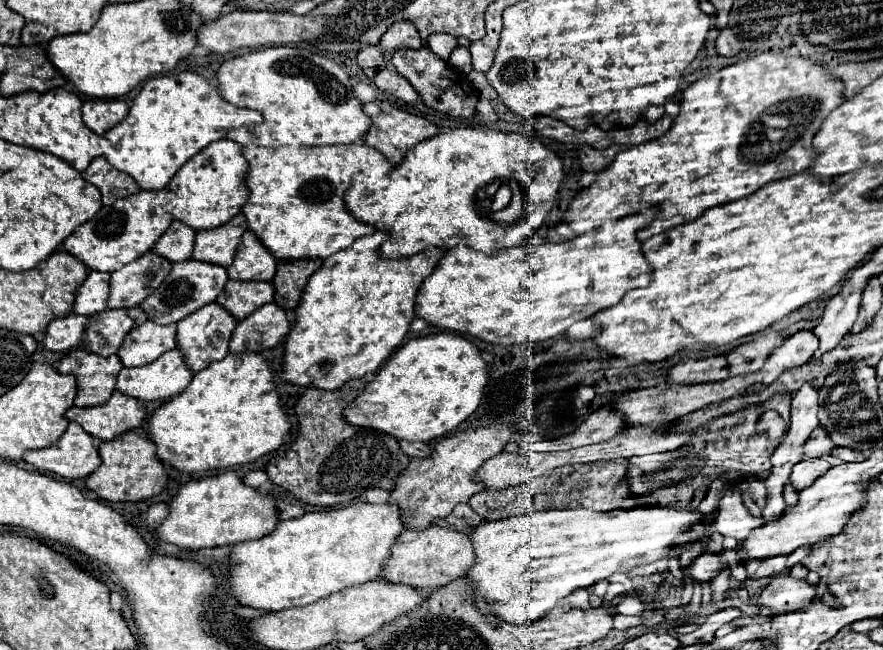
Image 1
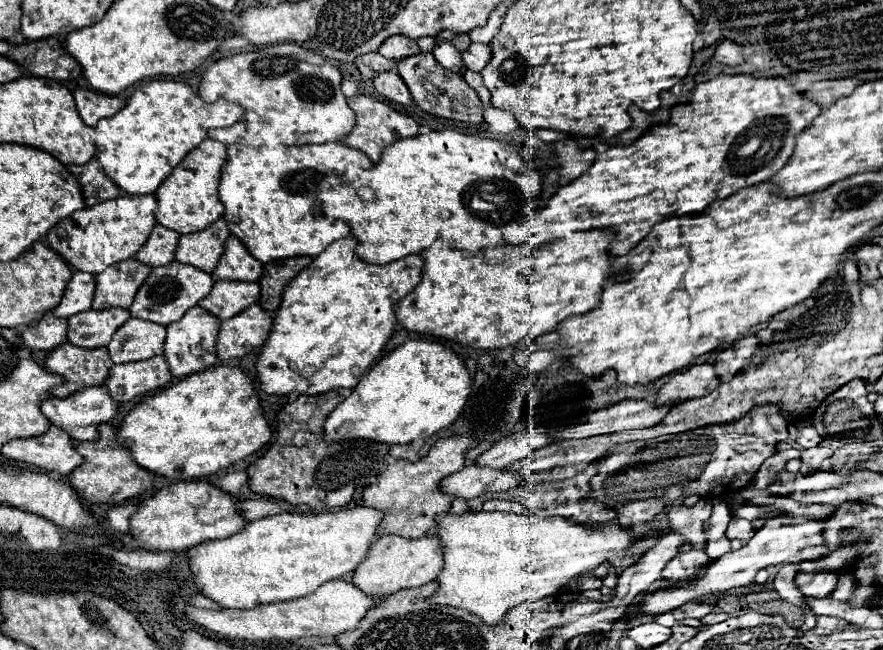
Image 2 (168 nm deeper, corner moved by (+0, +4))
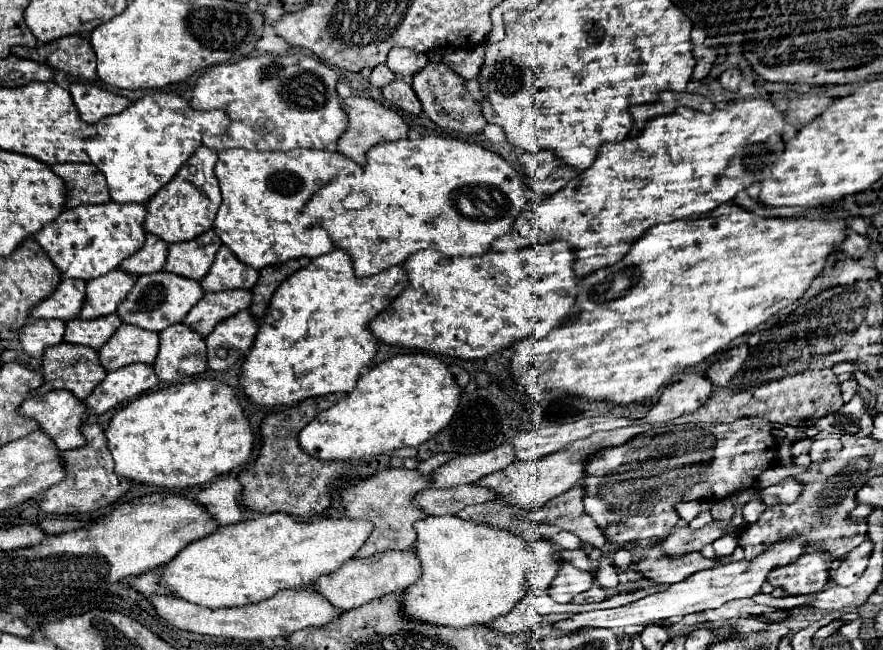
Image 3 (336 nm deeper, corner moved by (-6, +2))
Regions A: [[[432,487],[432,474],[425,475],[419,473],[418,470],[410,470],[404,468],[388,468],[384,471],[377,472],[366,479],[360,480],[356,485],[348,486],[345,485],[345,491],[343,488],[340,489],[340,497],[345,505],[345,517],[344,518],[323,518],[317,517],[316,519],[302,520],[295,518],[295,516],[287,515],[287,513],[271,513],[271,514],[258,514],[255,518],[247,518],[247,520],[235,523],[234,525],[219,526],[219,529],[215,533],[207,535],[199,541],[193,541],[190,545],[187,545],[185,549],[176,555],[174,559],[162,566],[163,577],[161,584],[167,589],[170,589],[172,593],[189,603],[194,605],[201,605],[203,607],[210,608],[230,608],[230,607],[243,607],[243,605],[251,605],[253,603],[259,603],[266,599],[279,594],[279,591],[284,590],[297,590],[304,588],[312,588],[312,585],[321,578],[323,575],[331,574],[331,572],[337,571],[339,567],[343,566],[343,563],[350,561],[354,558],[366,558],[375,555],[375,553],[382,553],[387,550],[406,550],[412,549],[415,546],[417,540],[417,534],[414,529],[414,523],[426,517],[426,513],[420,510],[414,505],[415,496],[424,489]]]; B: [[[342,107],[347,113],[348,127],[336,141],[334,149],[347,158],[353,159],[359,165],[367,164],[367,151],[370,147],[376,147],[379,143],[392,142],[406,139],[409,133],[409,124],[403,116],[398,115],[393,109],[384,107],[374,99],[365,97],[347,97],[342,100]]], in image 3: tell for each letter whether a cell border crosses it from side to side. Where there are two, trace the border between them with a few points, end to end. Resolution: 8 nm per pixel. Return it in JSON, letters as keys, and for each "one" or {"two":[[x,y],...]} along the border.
{"A":{"two":[[345,517],[366,518],[373,525],[370,535],[358,549],[354,555],[355,557]]},"B":"one"}

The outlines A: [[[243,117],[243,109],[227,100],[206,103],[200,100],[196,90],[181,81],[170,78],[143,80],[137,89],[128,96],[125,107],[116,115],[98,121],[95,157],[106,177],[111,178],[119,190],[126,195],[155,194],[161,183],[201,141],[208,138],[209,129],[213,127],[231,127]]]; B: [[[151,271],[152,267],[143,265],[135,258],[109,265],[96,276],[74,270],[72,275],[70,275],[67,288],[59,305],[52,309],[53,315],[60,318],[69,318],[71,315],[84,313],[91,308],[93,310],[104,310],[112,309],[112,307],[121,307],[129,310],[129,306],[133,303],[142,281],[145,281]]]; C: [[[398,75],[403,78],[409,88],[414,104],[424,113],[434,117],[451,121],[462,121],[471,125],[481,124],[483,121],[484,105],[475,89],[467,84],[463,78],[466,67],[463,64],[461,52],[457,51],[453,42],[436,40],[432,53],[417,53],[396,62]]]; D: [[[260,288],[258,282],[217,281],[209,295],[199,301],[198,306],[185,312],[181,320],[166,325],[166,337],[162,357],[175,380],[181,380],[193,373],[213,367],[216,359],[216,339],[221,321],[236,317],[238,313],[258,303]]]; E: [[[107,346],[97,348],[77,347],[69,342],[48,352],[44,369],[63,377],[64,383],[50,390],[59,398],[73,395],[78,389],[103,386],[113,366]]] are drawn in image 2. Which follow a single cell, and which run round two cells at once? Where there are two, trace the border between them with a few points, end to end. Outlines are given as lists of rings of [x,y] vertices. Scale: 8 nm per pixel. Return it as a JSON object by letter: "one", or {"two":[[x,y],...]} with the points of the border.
{"A":"one","B":{"two":[[95,276],[94,292],[91,301],[92,307]]},"C":{"two":[[432,53],[440,64],[452,72],[461,74]]},"D":{"two":[[198,306],[210,314],[221,320]]},"E":"one"}

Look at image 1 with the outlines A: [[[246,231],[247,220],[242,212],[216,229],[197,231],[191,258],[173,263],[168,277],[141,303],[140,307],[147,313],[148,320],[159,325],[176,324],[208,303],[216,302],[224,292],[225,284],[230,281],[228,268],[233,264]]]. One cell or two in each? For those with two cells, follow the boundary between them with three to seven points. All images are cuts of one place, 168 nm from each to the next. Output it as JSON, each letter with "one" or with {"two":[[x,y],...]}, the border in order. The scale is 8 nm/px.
{"A":{"two":[[191,258],[221,264],[227,268]]}}

